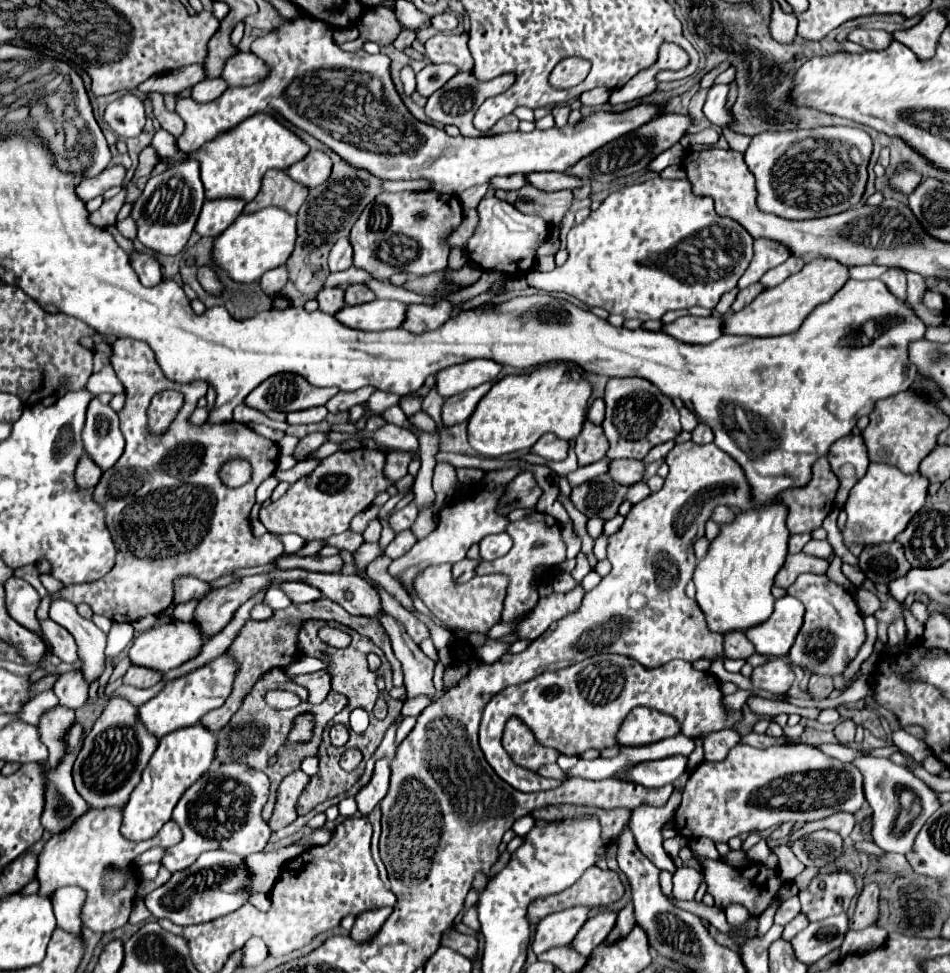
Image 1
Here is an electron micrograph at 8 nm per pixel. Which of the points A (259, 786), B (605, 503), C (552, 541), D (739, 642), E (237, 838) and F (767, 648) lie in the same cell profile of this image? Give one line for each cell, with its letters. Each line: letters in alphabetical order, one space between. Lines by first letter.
A E
B
C
D
F

